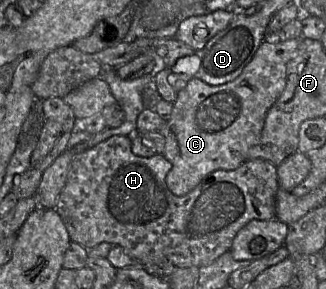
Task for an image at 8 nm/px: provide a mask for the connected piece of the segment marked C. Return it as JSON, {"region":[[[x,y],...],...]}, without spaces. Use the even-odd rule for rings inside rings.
{"region":[[[268,38],[261,43],[252,60],[233,81],[210,86],[193,78],[181,90],[173,103],[170,116],[164,120],[160,132],[165,138],[163,156],[172,164],[166,175],[166,185],[176,196],[183,196],[193,190],[208,174],[216,170],[235,170],[247,160],[251,147],[258,144],[265,117],[271,106],[282,94],[286,82],[287,63],[296,53],[300,40],[277,41]]]}

